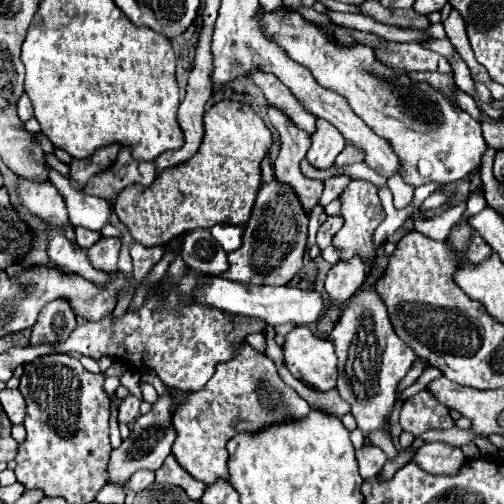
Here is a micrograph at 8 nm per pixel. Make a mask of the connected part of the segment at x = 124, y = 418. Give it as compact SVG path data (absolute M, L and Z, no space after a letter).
M126 396L120 404L120 410L118 410L118 422L126 422L130 424L132 420L136 420L140 416L140 404L142 400L136 398L136 396Z

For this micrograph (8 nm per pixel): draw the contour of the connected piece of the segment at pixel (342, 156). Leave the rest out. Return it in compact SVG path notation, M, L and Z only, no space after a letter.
M344 148L340 154L338 154L338 160L334 162L336 166L346 166L346 164L356 164L356 162L362 162L364 156L360 156L360 152L356 152L356 148Z

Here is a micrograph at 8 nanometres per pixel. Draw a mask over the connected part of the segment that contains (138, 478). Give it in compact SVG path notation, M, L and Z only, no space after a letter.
M140 470L140 472L136 472L136 474L124 484L124 492L128 492L128 490L140 492L140 490L144 490L150 482L154 482L154 472L144 472L144 470Z

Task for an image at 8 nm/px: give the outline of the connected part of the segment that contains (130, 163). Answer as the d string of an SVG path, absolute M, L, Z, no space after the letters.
M120 150L120 156L116 158L116 166L110 168L110 172L104 172L88 184L88 194L100 196L104 200L114 200L118 192L130 184L142 184L148 186L158 176L154 162L140 162L132 158L130 150Z

